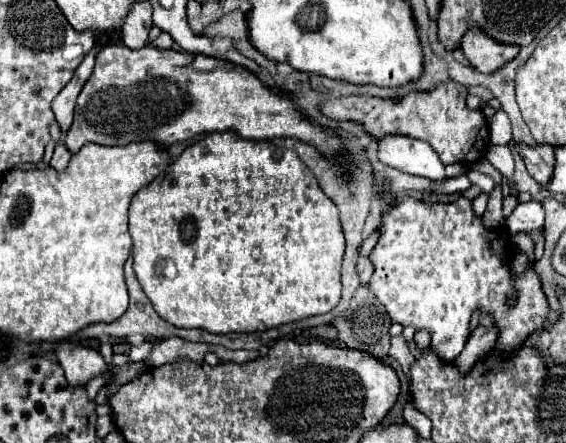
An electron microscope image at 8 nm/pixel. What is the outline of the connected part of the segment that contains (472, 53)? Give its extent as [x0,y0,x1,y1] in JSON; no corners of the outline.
[461,27,519,73]

